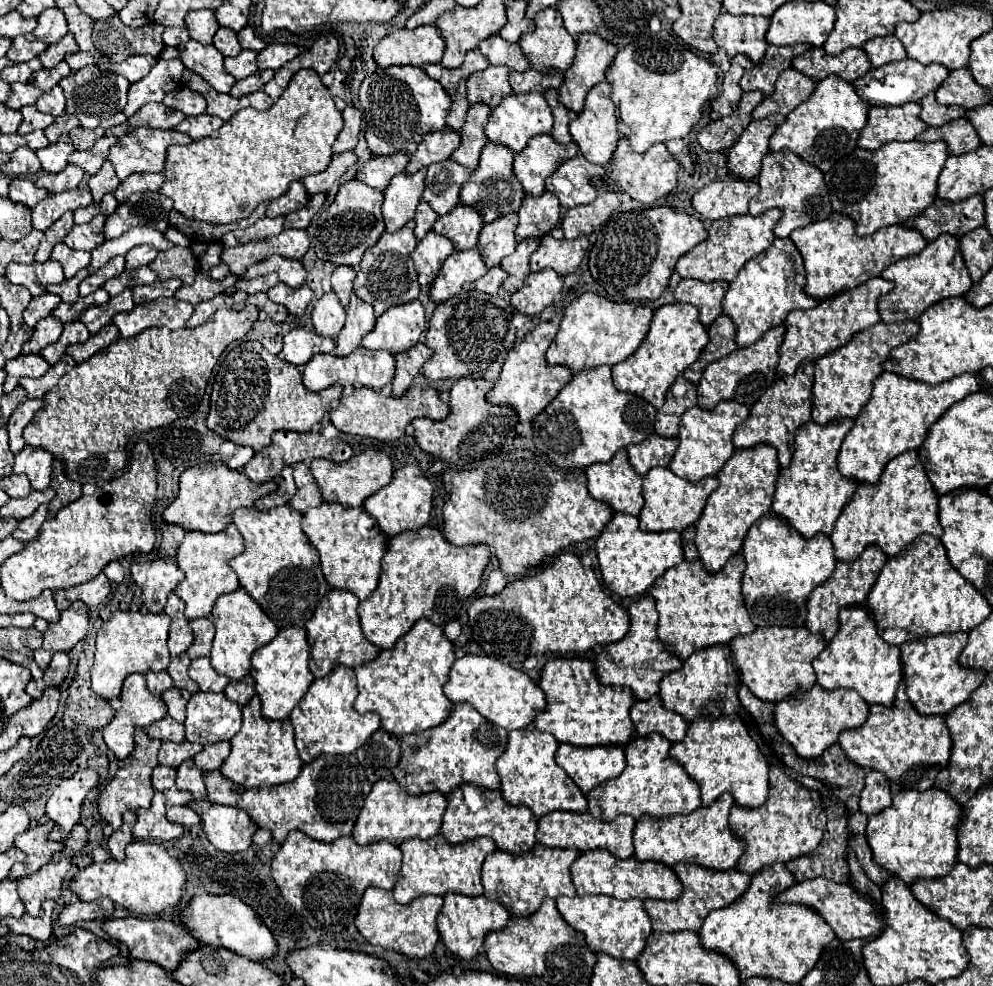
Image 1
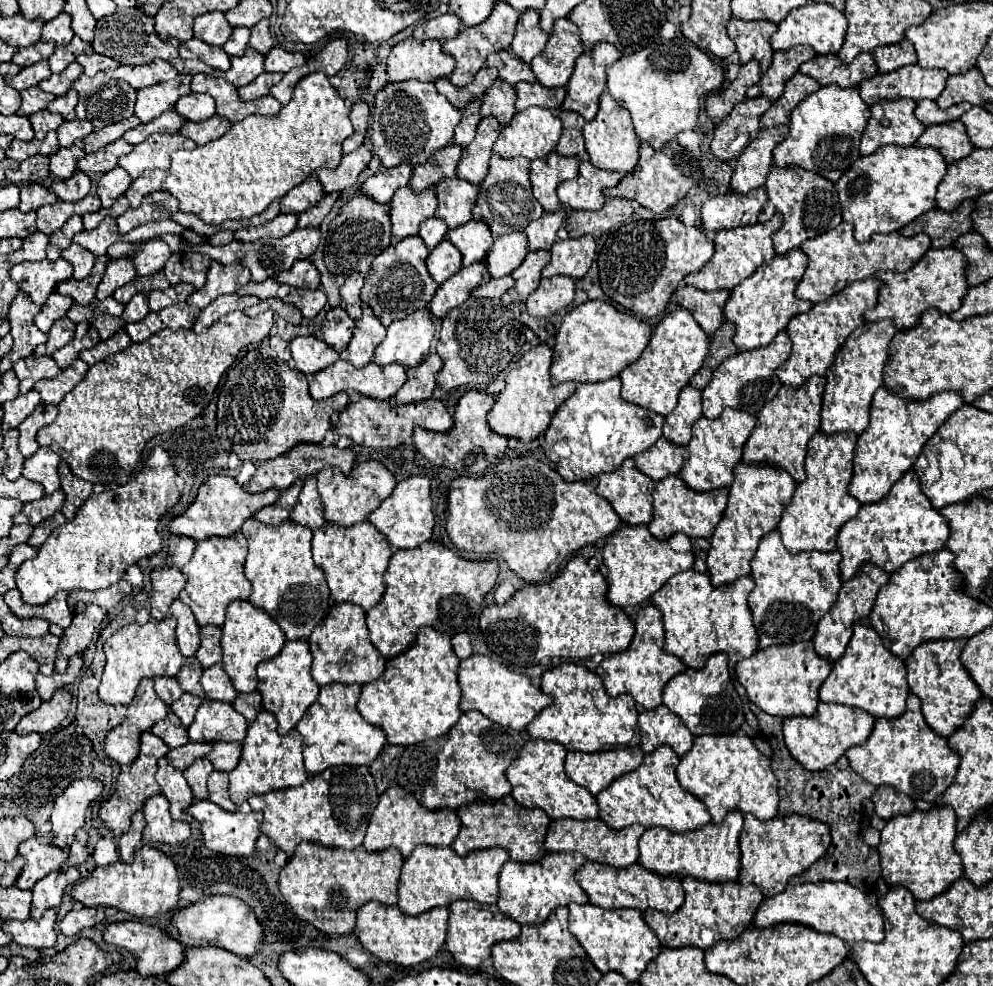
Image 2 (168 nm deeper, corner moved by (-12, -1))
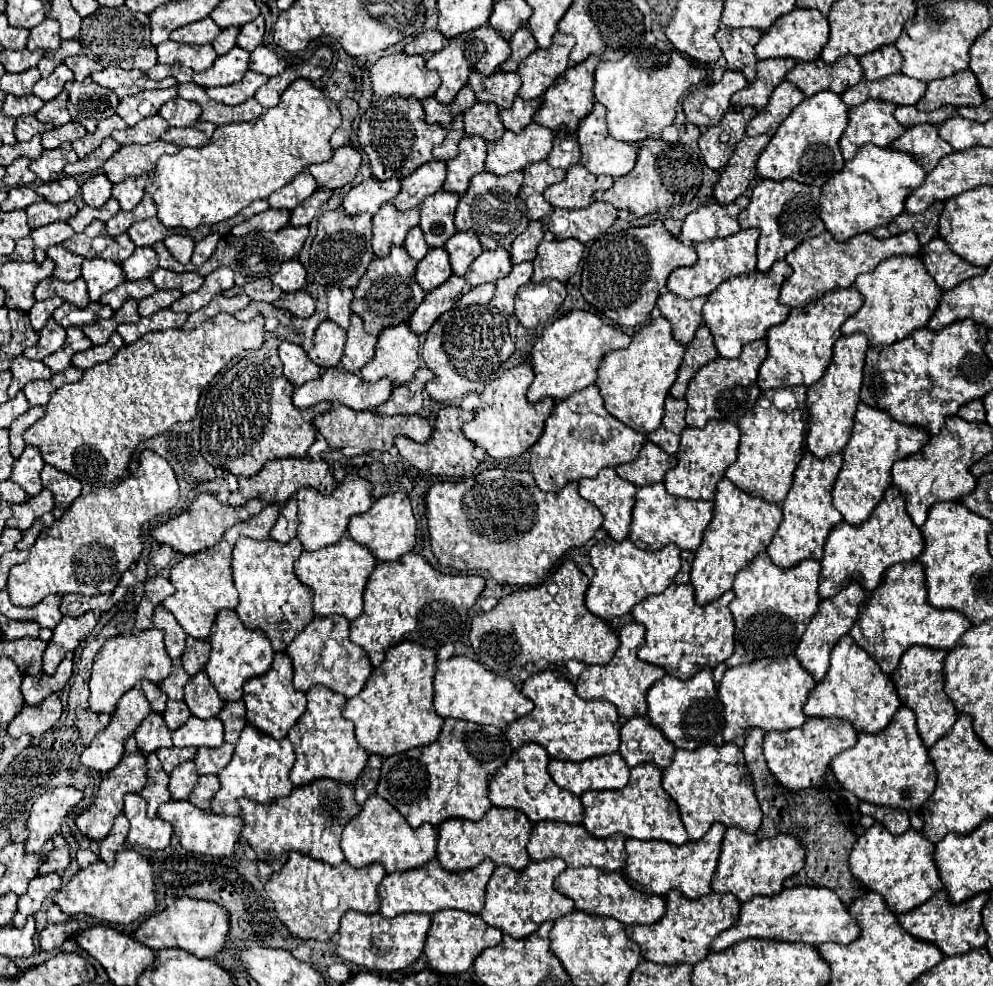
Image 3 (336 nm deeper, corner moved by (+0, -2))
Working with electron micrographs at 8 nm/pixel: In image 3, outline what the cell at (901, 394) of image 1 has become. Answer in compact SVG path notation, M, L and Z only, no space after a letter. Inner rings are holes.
M860 403L854 415L854 429L852 429L850 441L842 451L844 463L832 489L832 503L842 513L844 521L850 525L864 523L874 511L874 507L878 505L878 501L882 499L884 491L892 483L892 477L890 477L892 465L920 451L920 447L924 447L926 441L928 441L928 435L924 429L898 423L886 411L878 411Z

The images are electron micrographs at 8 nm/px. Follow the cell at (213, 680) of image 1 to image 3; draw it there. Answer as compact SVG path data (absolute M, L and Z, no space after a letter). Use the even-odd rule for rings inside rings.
M204 671L196 673L184 691L184 701L190 707L192 715L198 719L210 719L216 717L220 707L224 705L218 691L214 689L214 685L210 683L208 675Z

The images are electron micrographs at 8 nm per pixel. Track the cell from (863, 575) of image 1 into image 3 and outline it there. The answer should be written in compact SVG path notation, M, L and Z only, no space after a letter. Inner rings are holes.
M850 583L846 589L842 589L836 597L832 599L826 599L826 601L820 601L820 607L818 607L818 613L812 617L812 621L808 623L802 639L800 639L800 645L796 647L794 655L796 659L800 661L800 665L810 673L814 675L814 681L822 681L828 667L830 667L830 651L832 647L838 643L840 637L844 637L850 627L856 623L858 619L858 613L860 613L860 607L862 603L866 601L866 591L862 589L860 583Z

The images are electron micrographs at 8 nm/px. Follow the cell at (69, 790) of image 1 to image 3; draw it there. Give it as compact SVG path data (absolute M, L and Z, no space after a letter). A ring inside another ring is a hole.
M56 787L36 799L26 819L28 839L26 851L46 855L52 849L52 837L60 831L62 817L82 799L82 791L74 787Z

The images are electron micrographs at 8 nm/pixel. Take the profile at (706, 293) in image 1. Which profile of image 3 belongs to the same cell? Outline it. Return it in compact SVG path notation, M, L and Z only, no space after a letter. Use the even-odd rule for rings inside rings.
M666 291L658 297L656 307L660 309L662 317L666 317L672 325L672 335L678 343L688 345L694 339L696 329L702 325L702 305L706 297L696 297L692 301L680 299L674 293Z

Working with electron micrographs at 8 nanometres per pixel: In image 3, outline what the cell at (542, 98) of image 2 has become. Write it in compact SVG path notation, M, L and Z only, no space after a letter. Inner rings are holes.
M516 99L512 109L502 109L500 111L500 119L504 123L504 127L512 133L520 133L526 125L532 123L532 115L536 113L536 107L540 105L540 101L532 101L526 103L522 99Z

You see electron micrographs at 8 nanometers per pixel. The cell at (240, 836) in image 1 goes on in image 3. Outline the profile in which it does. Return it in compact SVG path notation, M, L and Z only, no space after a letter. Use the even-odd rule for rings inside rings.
M168 801L158 807L158 817L168 821L174 827L174 833L180 839L180 845L190 853L202 853L212 857L228 857L234 853L234 845L242 831L240 817L220 817L210 811L202 811L190 801Z

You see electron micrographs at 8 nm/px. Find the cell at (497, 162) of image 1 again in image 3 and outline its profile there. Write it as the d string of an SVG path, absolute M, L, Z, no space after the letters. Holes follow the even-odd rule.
M488 171L478 173L476 177L472 177L470 189L460 197L456 217L454 217L456 229L458 231L474 231L484 249L496 249L496 247L510 249L512 241L528 227L526 207L518 199L520 187L522 187L520 171L504 175L504 177L492 175Z

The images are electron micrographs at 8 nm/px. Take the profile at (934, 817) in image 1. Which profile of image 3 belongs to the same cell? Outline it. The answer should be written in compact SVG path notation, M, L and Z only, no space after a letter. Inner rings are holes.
M874 823L852 847L850 853L850 871L870 889L884 897L888 909L894 915L906 913L914 907L920 907L928 901L936 891L942 889L942 881L938 869L934 865L934 843L930 843L924 835L914 829L908 829L904 835L894 837L886 827Z

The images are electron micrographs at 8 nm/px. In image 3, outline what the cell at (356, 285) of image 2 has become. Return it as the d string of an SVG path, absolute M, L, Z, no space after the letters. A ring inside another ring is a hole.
M332 287L328 293L328 319L338 323L342 329L348 329L350 325L352 297L352 289L348 287Z

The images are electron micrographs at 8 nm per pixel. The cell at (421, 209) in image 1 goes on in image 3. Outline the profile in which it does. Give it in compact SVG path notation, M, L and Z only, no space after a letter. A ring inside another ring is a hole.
M414 227L408 235L406 235L406 241L404 241L404 249L408 251L408 255L416 261L422 261L428 253L428 245L424 241L424 235L420 231L420 227Z

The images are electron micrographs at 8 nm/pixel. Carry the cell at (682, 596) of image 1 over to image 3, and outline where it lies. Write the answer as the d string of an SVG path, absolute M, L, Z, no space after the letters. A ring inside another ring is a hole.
M670 585L660 595L650 595L632 609L636 623L646 627L646 643L638 651L638 657L646 663L664 667L668 675L680 675L678 663L686 659L696 667L716 667L724 663L734 651L734 619L728 603L734 599L732 591L726 591L720 599L708 605L696 605L692 585Z

